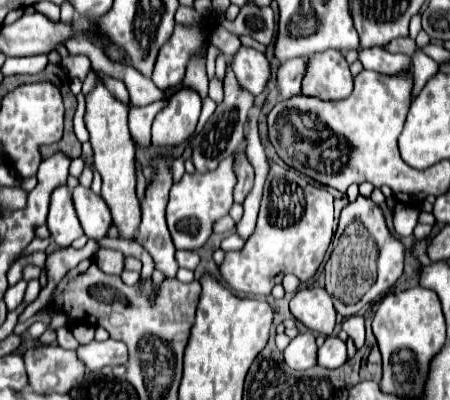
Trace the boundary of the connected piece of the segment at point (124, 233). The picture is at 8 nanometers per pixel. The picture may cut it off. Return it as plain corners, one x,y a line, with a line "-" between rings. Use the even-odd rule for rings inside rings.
97,86
89,96
87,96
87,114
85,114
85,124
91,134
91,146
95,152
95,170
99,170
103,178
103,188
101,196
107,202
113,222
119,226
121,238
135,240
137,232
137,220
139,220
139,198
135,196
135,144
129,134
127,126
127,104
113,100
105,88

